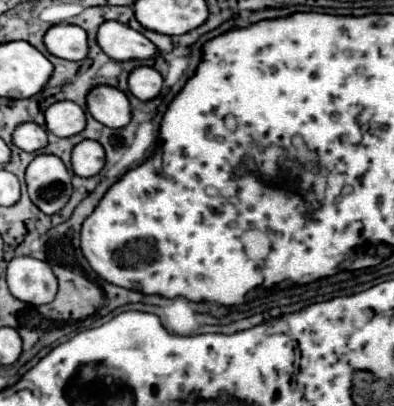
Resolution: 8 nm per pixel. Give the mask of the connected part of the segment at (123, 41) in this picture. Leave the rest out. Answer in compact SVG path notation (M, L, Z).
M105 21L103 25L99 25L97 41L103 53L115 61L149 59L157 53L155 45L145 35L119 21Z

